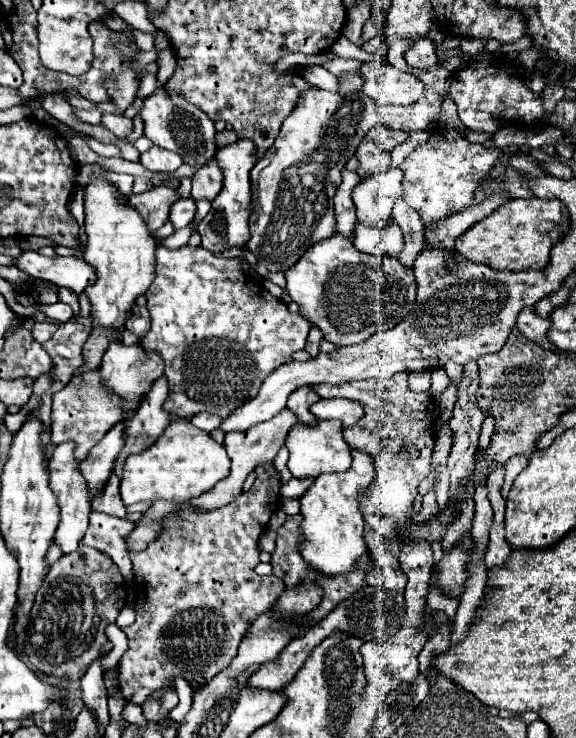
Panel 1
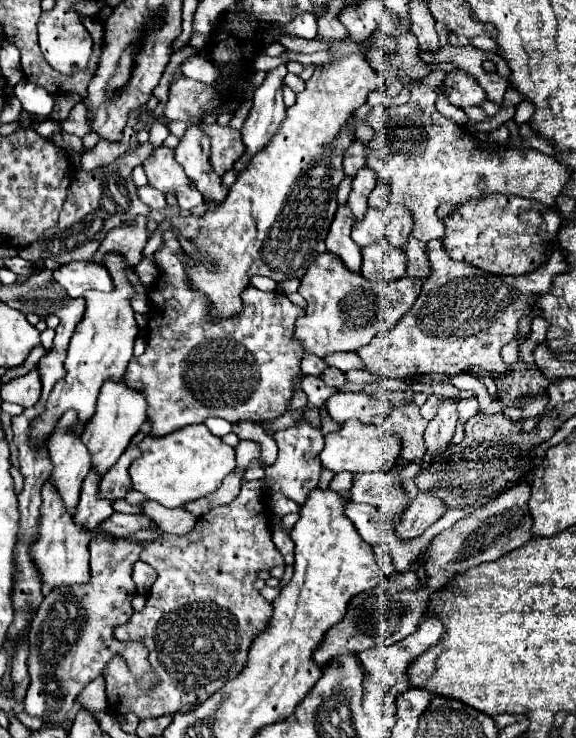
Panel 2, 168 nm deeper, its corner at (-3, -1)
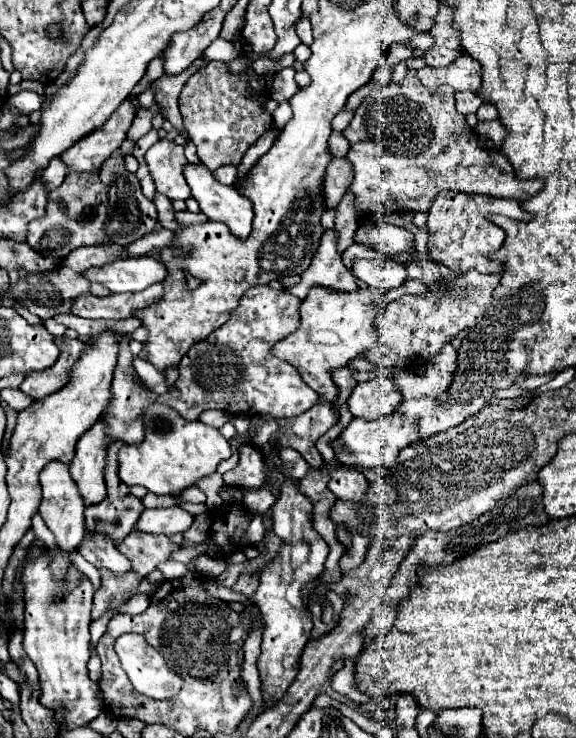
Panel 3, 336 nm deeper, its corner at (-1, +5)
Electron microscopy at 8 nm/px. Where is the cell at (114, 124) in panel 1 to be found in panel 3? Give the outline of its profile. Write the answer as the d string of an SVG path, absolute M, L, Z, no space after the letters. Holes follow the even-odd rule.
M56 156L56 158L50 162L50 166L46 168L46 172L42 174L42 184L44 184L46 192L56 190L58 184L64 182L64 174L60 174L60 172L66 172L66 168L62 168L62 160L60 160L60 156Z

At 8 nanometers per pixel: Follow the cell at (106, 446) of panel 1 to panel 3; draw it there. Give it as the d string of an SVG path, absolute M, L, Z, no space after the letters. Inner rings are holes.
M86 536L86 544L80 544L80 554L98 570L110 570L116 576L132 572L132 564L122 556L106 536Z

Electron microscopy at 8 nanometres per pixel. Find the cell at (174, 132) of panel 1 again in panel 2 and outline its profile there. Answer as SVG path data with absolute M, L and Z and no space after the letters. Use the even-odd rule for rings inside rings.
M198 124L186 128L178 146L174 148L178 164L182 164L188 178L196 182L196 188L206 200L224 200L228 190L222 188L220 178L212 174L210 166L210 136L202 132Z

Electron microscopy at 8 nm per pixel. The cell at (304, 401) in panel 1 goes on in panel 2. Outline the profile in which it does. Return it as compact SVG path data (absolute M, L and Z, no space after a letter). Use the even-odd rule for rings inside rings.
M302 414L296 420L294 426L290 426L286 430L280 430L274 438L276 438L276 444L278 444L278 460L272 466L264 468L266 470L264 480L268 482L268 488L272 492L282 492L284 496L288 496L290 500L294 500L296 504L302 506L304 498L308 496L308 492L312 488L316 488L318 480L320 480L322 466L316 460L316 452L320 452L324 448L322 428L308 424L306 418L304 418L304 414Z

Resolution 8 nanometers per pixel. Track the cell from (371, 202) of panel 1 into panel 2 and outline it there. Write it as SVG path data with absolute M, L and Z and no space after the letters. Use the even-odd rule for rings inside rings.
M388 204L384 208L368 208L364 218L352 226L352 240L358 246L372 242L390 242L404 246L412 232L412 214L404 204Z

